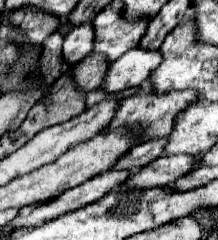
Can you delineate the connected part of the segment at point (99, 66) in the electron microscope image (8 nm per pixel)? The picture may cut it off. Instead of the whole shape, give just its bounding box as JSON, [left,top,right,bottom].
[74,52,110,94]

